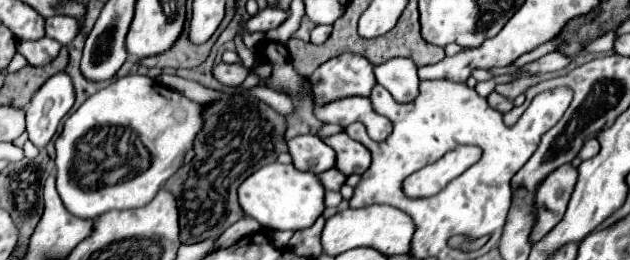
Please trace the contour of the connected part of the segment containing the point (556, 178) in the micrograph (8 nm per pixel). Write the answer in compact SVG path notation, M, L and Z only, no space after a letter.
M563 165L539 185L539 191L535 195L535 207L539 219L529 235L531 243L537 243L563 219L575 181L577 181L577 169L573 165Z

